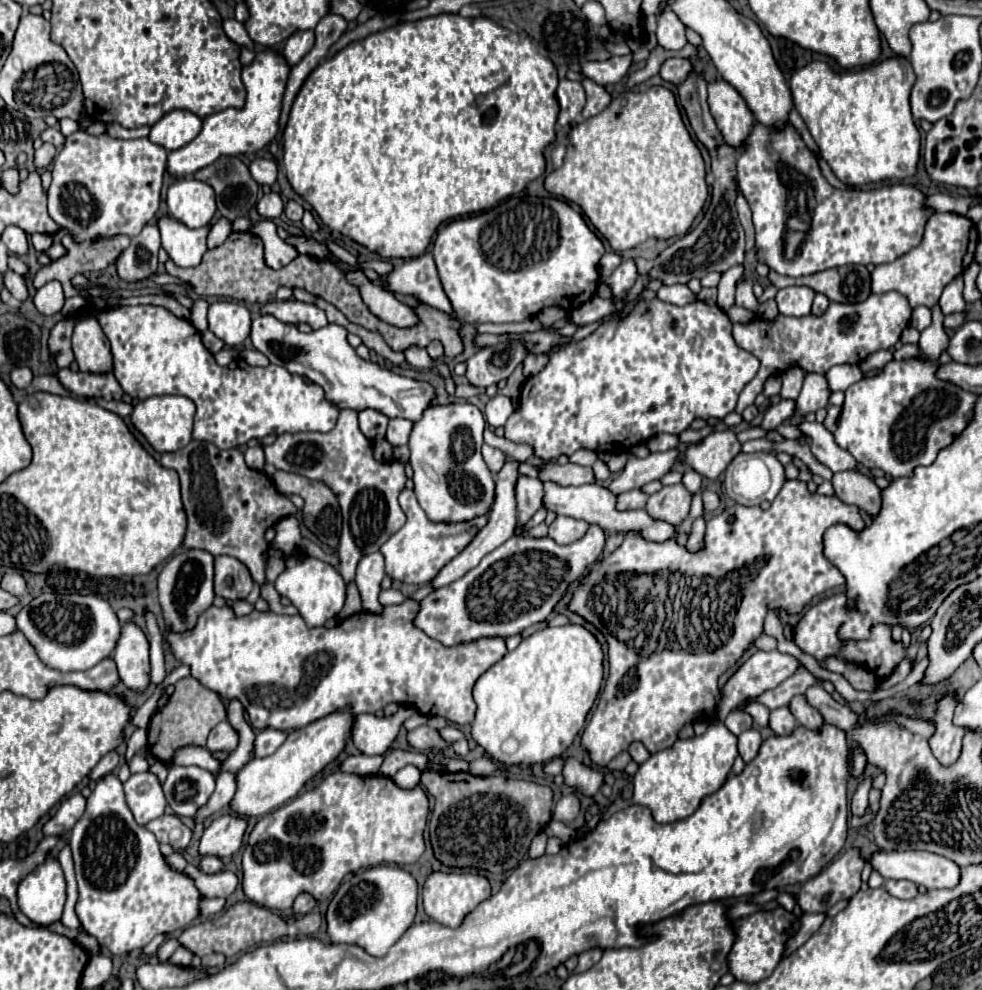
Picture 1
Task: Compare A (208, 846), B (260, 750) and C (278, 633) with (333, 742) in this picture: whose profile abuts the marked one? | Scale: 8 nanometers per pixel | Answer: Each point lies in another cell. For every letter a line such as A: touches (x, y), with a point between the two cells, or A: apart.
A: touches (239, 816)
B: touches (274, 752)
C: touches (323, 716)

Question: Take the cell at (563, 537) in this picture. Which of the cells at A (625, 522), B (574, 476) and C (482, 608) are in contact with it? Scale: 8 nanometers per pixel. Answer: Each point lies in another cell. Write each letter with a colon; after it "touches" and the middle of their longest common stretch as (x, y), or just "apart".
A: touches (574, 518)
B: apart
C: touches (570, 542)

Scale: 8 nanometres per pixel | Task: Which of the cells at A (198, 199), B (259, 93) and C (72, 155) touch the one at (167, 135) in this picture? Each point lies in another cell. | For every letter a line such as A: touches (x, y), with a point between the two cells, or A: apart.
A: apart
B: touches (190, 140)
C: touches (157, 144)

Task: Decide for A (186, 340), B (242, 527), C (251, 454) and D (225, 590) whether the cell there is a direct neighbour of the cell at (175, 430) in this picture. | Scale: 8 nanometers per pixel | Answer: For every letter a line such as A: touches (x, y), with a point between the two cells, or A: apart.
A: touches (176, 394)
B: touches (179, 449)
C: apart
D: apart

